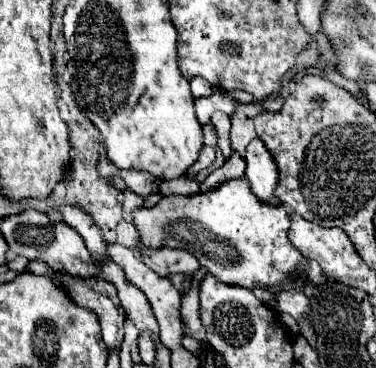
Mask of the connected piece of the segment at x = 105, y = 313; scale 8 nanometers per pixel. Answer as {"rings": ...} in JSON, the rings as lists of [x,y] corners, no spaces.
{"rings":[[[68,274],[54,276],[54,280],[58,280],[58,284],[68,292],[72,302],[76,302],[82,308],[96,312],[100,326],[102,326],[104,342],[110,348],[114,348],[122,342],[126,314],[124,314],[120,300],[118,300],[116,286],[112,282],[96,278],[96,276],[72,278]]]}

